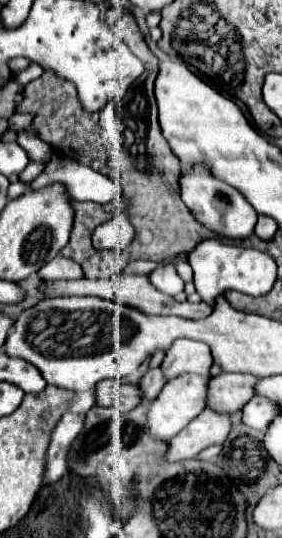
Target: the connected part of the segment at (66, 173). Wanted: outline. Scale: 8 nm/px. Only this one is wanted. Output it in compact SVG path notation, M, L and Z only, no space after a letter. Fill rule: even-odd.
M53 155L45 171L31 183L31 189L39 189L47 183L65 183L75 201L93 201L101 205L115 201L121 191L119 185L107 175L101 175L65 155Z

